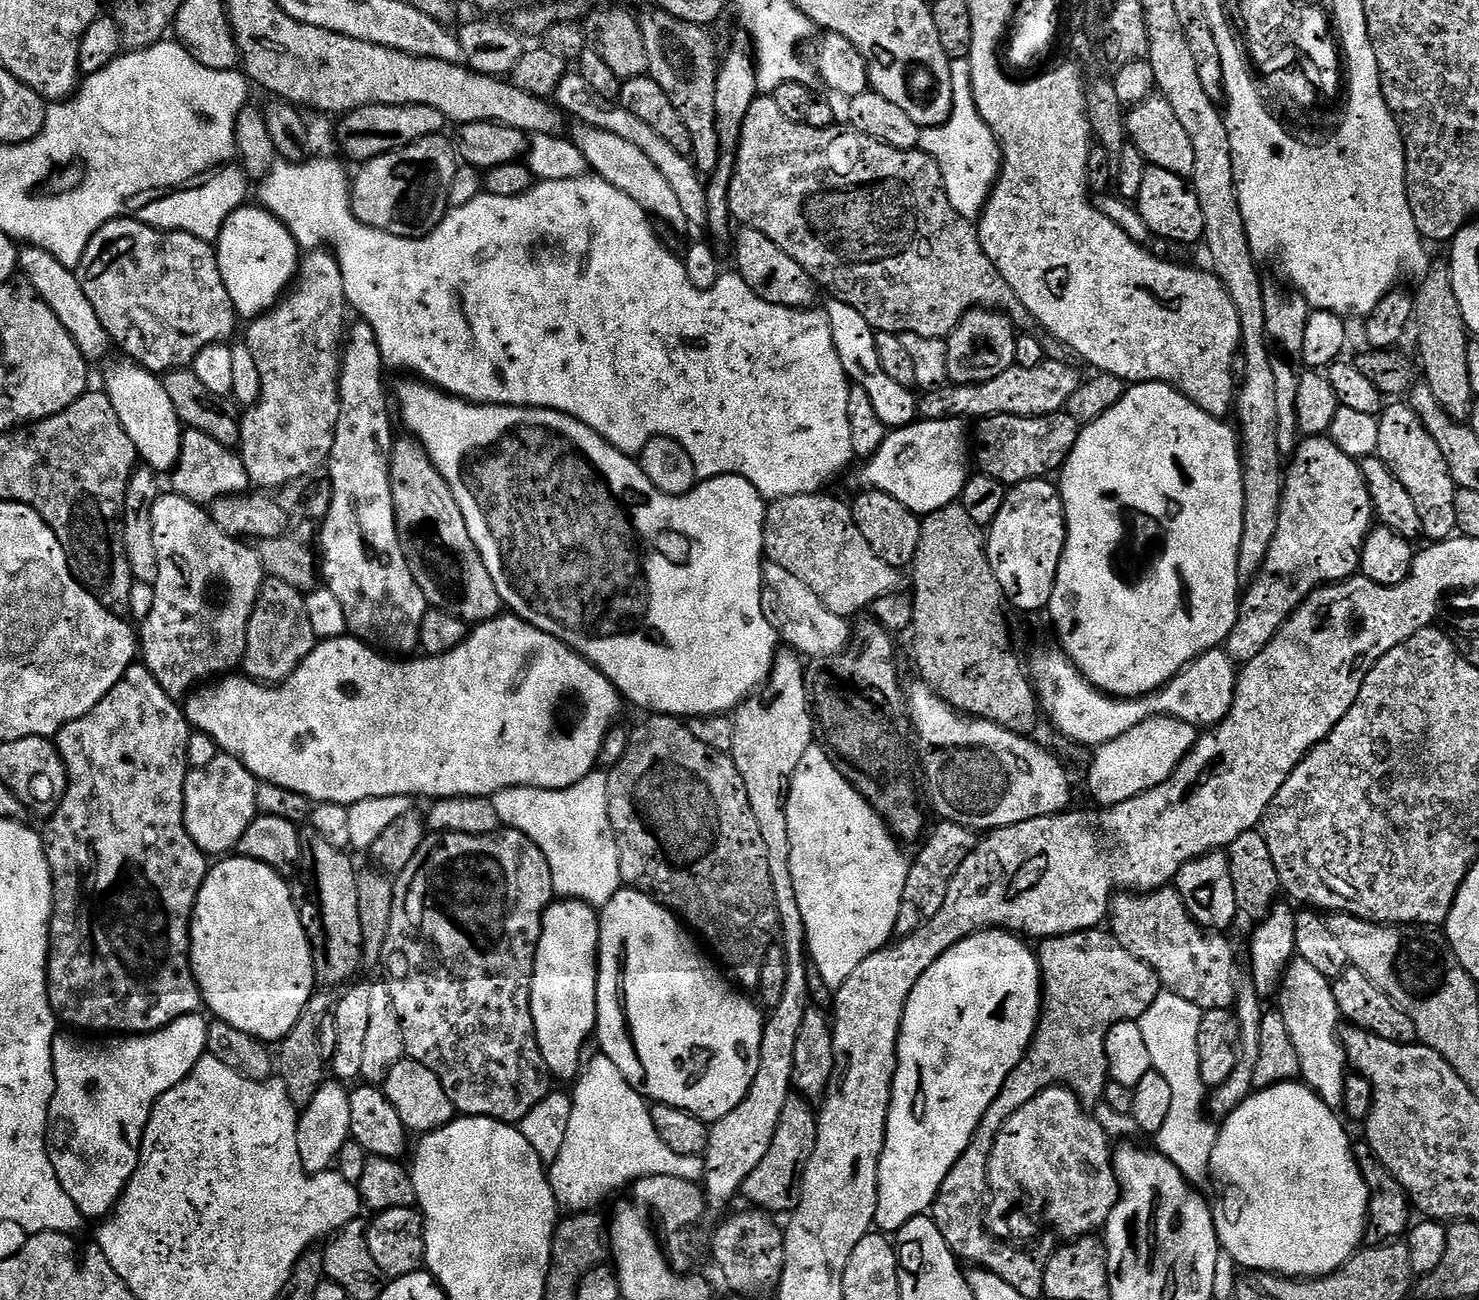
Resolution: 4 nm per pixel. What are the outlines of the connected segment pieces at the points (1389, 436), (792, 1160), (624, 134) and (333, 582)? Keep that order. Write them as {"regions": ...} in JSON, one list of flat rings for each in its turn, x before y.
{"regions":[[[1392,402,1381,411,1378,419,1378,446,1376,455,1382,463,1410,490,1414,506,1418,506,1418,518,1422,518,1423,535,1429,541,1449,539,1457,531,1455,518,1456,483,1438,450,1438,442,1430,438,1426,426,1416,411,1404,402]],[[790,1098,786,1106,782,1106,782,1118,778,1130,774,1134,774,1142,770,1142,770,1150,766,1150,766,1158,754,1166,750,1178,746,1178,742,1196,749,1200,751,1207,769,1214,776,1212,791,1213,800,1204,800,1182,804,1179,804,1171,810,1162,810,1154,814,1154,816,1145,816,1117,812,1112,813,1105,803,1098]],[[569,71,562,78,562,82,558,82,554,100,561,113,567,114,569,117,572,115,581,125,606,130,610,134,618,134,618,138,626,138,626,142,638,146,638,150,642,150,642,154,646,154,646,158,650,158,650,162,654,162,654,166,658,166,658,170,662,170,666,182,670,182,674,194,678,194,678,203,682,206,682,214,686,214,689,225,707,225,708,190,695,163,685,153,674,150,674,146,670,146,670,142,665,142,652,127,646,126,646,122,640,121,635,114,627,112,617,101,602,98,602,94,594,94,594,90,590,90,590,86,586,86,586,78,582,78,579,71]],[[357,319,355,323,356,325,353,328,351,325,347,329,342,341,342,355,340,358,340,413,338,414,338,426,334,430,334,446,332,447,331,454,328,456,328,463,326,465,326,475,332,482,332,501,330,502,330,510,324,516,318,528,318,548,322,553,322,580,326,587,334,594,334,598,338,598,339,604,342,605,342,614,346,614,348,632,355,639,361,640,369,648,377,649,381,653,395,654,397,657,404,658,409,654,415,653,420,647,422,618,427,614,430,605,422,594,418,582,414,582,414,574,410,574,410,566,404,557,404,551,400,545,400,535,396,529,394,498,390,494,390,476,388,470,388,457,392,455,392,445,394,443,394,435,392,436,392,420,394,424,394,416,393,413,392,416,388,413,390,392,384,389,383,376,384,372,386,373,386,365,382,358,382,350,378,346,378,338,374,334,374,330,362,319]]]}

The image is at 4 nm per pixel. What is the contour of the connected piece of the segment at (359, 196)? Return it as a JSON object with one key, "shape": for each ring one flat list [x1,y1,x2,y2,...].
{"shape":[[441,134,438,136,427,136,422,138,418,142,414,142,410,146,405,148,397,148,394,152,387,152,381,156,374,157,373,160,367,160,359,165,358,170,360,173,354,176,351,181,350,187,352,190,352,213,358,218,360,224,365,224,371,228,377,228,383,232,389,232,395,236,428,236,435,228,437,228,441,222,444,221,446,213,449,211,450,205,448,203,448,191,450,190,450,182,454,182,454,174,458,167,458,157,456,155,456,149,454,147,453,141,451,139,447,140,447,135]]}

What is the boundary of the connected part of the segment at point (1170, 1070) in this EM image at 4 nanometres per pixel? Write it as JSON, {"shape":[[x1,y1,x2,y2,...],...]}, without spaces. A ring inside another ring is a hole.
{"shape":[[1161,990,1158,998,1154,998,1150,1010,1146,1010,1146,1014,1142,1014,1138,1021,1142,1030,1142,1038,1146,1042,1146,1051,1150,1054,1152,1071,1162,1074,1162,1078,1166,1078,1171,1091,1170,1114,1167,1116,1162,1130,1155,1133,1155,1151,1170,1158,1170,1162,1174,1162,1174,1166,1178,1166,1178,1170,1182,1170,1182,1174,1197,1190,1204,1190,1207,1184,1209,1187,1212,1180,1212,1155,1218,1131,1217,1125,1215,1123,1212,1125,1213,1121,1206,1115,1206,1089,1202,1082,1198,1062,1198,1030,1203,1017,1204,1012,1198,1006,1194,1006,1194,1002,1186,1002,1186,998,1178,998,1178,994]]}

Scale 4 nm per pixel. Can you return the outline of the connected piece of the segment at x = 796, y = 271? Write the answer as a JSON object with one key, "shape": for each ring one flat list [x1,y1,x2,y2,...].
{"shape":[[741,227,735,233,735,240,735,271,744,279,746,286,750,286,754,294,758,294,758,298,787,308,810,308,817,303,815,301,816,292,818,293,816,281,810,278,810,274,806,274,806,270,802,270,802,266,798,266,794,258,790,258,790,254,774,246,774,242,766,238,766,234,753,228]]}

